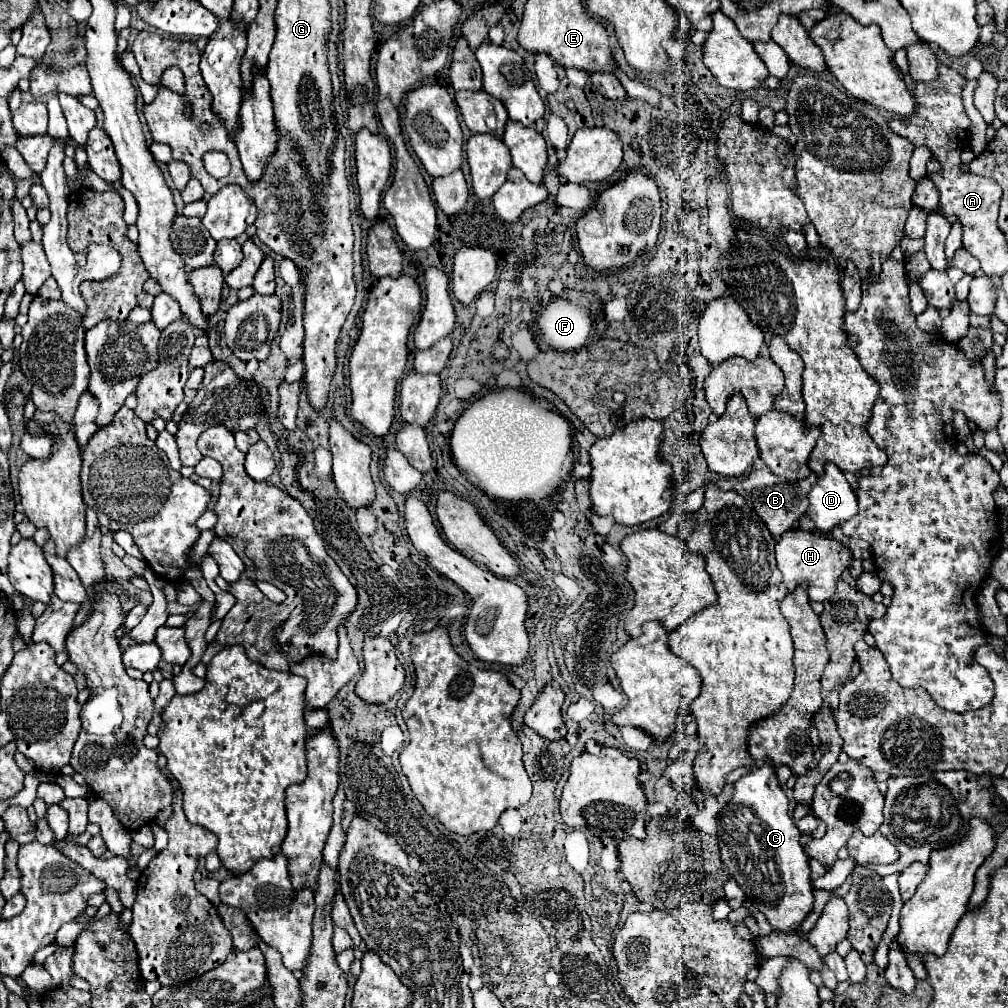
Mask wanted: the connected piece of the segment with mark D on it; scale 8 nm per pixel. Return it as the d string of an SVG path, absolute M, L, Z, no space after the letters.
M824 465L824 475L820 475L814 483L814 487L808 493L808 517L814 521L814 527L818 531L828 533L844 519L850 519L856 515L856 495L846 481L844 473L832 465Z

